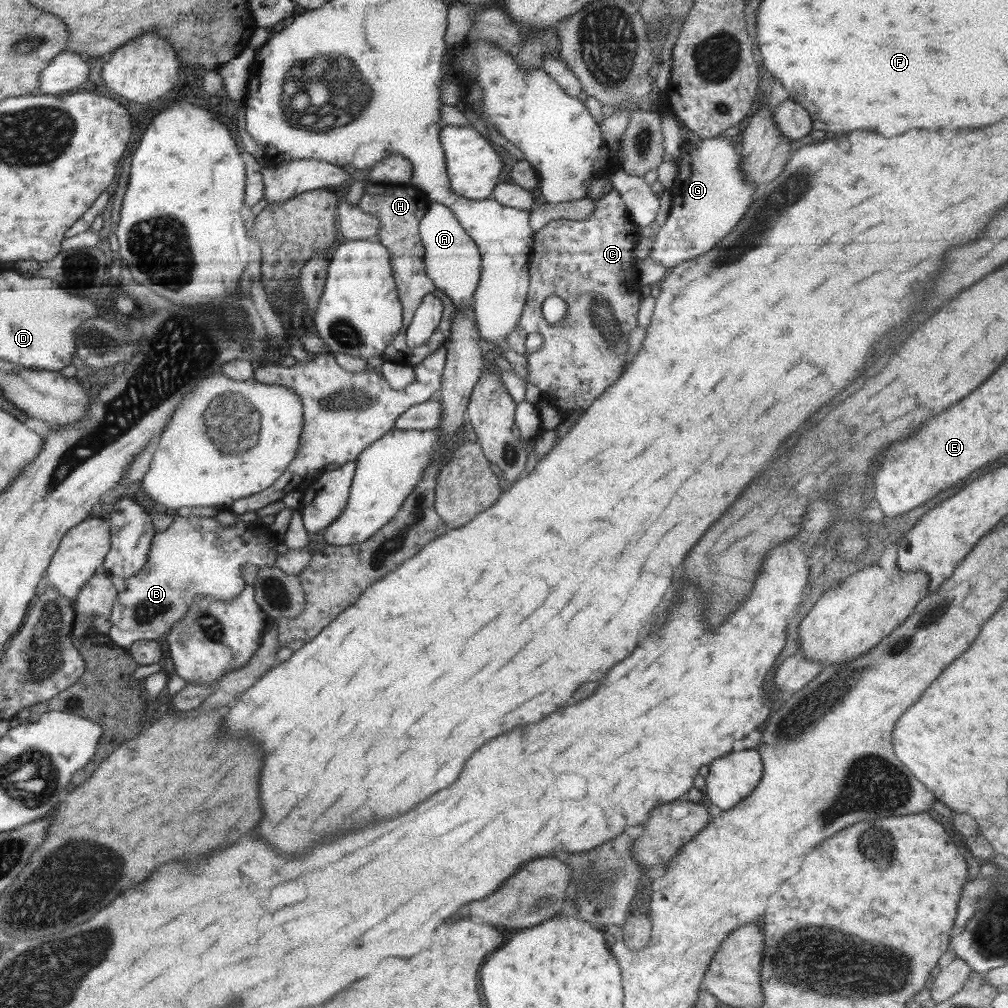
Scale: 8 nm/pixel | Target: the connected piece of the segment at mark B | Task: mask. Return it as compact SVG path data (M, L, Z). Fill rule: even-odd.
M176 516L176 518L174 518L174 522L170 524L170 528L167 528L165 532L158 532L152 538L150 549L148 549L148 561L146 561L146 564L142 567L142 571L126 579L126 589L124 592L117 593L116 602L112 605L112 611L110 611L110 629L108 629L108 638L120 646L120 648L129 649L130 646L136 642L136 640L154 641L165 632L168 633L170 627L172 627L174 623L182 620L182 617L186 615L188 607L190 607L190 605L192 605L192 601L194 601L194 595L208 595L210 597L214 597L214 599L218 599L219 601L231 601L234 597L236 597L236 595L238 595L238 593L242 592L244 587L246 587L246 582L244 578L242 578L242 567L244 567L246 563L252 563L256 565L256 568L264 566L271 567L275 564L276 557L278 557L278 552L275 550L275 546L278 544L272 544L274 540L270 538L270 534L268 533L267 528L259 523L253 524L250 522L244 522L238 517L237 522L233 526L226 527L222 526L216 518L212 517L194 516L194 518L182 518L182 516Z

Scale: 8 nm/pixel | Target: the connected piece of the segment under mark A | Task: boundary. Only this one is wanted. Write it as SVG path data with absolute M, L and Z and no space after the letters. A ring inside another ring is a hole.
M431 202L426 214L420 219L419 234L424 246L423 261L425 274L440 296L450 298L455 308L462 310L468 319L475 319L473 312L473 297L481 278L481 254L478 245L460 225L452 209Z

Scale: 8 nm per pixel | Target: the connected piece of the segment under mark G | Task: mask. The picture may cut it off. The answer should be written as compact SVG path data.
M722 136L700 138L698 144L681 141L678 176L669 189L672 201L665 224L655 228L649 258L668 270L701 256L732 231L750 207L759 189L740 170L739 148Z

